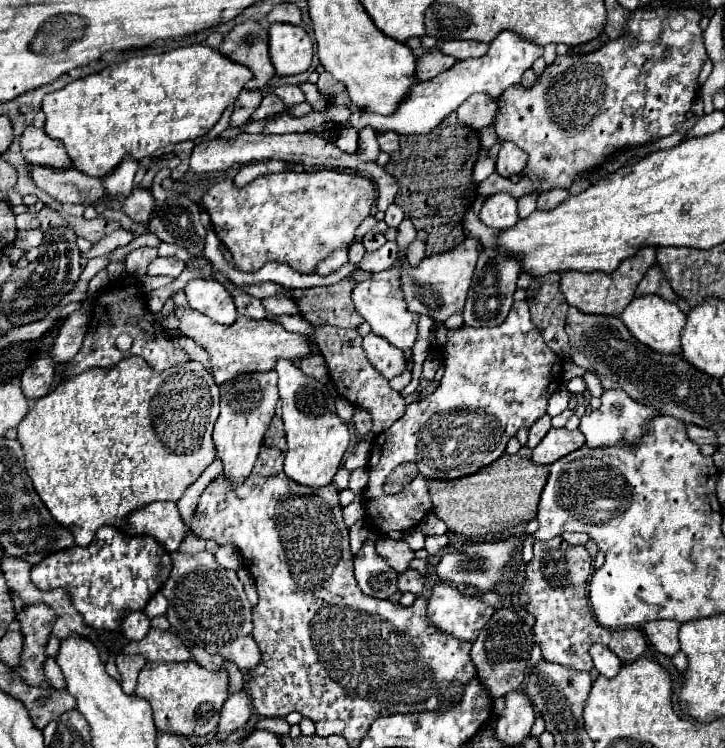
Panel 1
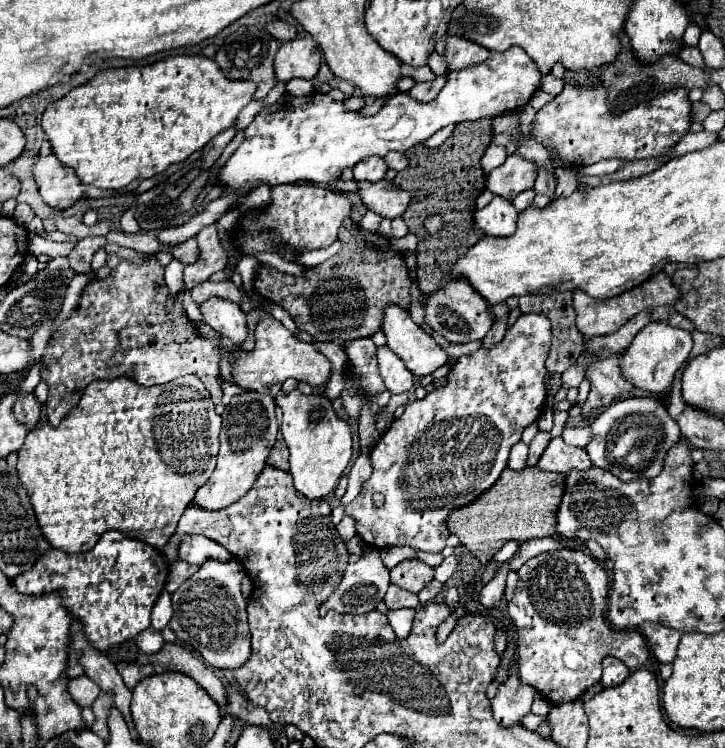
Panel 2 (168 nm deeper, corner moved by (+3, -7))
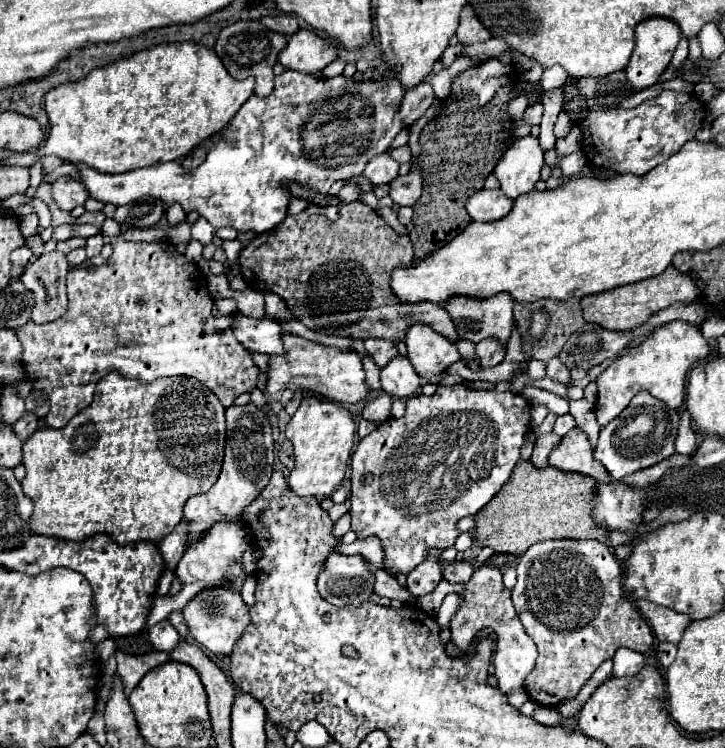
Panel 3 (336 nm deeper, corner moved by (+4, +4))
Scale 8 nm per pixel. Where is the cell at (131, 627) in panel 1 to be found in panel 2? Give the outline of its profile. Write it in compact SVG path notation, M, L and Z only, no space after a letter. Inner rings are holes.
M152 627L150 629L146 629L144 633L140 633L138 637L136 637L136 645L144 651L144 653L148 653L148 655L154 655L154 653L158 653L162 647L164 647L164 637L162 637L162 633L160 631L154 631Z

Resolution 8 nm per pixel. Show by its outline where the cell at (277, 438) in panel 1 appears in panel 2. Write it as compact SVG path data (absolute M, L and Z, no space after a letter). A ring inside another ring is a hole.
M282 439L276 441L276 445L274 445L274 449L272 449L270 457L268 457L268 465L288 471L288 447L286 447L286 443Z

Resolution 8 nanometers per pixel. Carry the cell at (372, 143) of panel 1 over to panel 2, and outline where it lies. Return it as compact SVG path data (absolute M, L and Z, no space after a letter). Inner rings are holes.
M370 157L370 159L360 161L358 167L354 167L354 179L376 183L376 181L384 179L386 171L388 171L388 167L386 167L382 157Z

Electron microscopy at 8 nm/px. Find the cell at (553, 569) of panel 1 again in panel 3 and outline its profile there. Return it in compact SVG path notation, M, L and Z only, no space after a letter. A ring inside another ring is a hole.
M545 540L533 544L521 556L517 564L517 584L511 590L511 598L525 632L533 638L539 650L537 664L529 674L529 680L525 680L525 690L535 702L541 706L557 706L561 700L573 698L587 678L601 666L601 662L613 658L617 648L625 646L635 652L645 652L651 646L651 628L635 610L635 606L627 598L623 600L625 592L621 582L621 564L613 556L613 550L597 540Z

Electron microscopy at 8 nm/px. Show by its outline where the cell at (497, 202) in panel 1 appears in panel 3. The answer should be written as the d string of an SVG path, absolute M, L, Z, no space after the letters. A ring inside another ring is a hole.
M479 190L467 200L467 212L477 222L495 222L505 218L511 208L513 200L509 200L501 190Z

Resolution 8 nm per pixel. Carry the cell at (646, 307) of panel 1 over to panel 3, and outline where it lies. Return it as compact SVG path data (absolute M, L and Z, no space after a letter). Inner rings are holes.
M679 320L657 326L639 346L615 358L611 366L605 368L601 376L595 380L599 388L599 398L595 408L599 426L609 424L609 420L621 414L621 410L639 390L649 390L651 396L663 400L669 408L679 408L685 400L685 384L687 384L685 376L689 368L699 360L705 360L707 356L709 356L709 344L701 336L701 330L697 326Z

